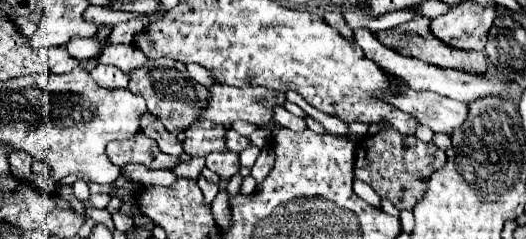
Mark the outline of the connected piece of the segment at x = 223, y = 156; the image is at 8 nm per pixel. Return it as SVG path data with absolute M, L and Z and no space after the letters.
M223 151L223 153L211 153L209 155L209 163L207 167L211 171L215 171L223 181L229 181L235 173L239 173L239 155L231 153L231 151Z

